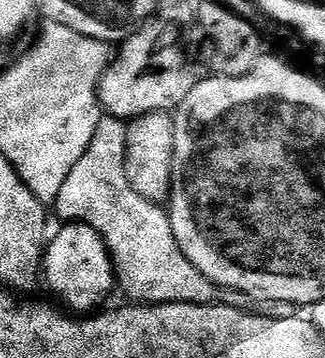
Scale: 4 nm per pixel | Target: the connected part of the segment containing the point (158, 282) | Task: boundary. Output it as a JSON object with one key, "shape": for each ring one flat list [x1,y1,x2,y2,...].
{"shape":[[102,116,87,153,63,183,53,210,64,222,81,222,100,233,108,246,118,286,133,299,132,302,145,305,178,302,201,306,232,304,234,292,218,287,199,273,179,249,168,212,132,188,126,171,127,127,122,119]]}

